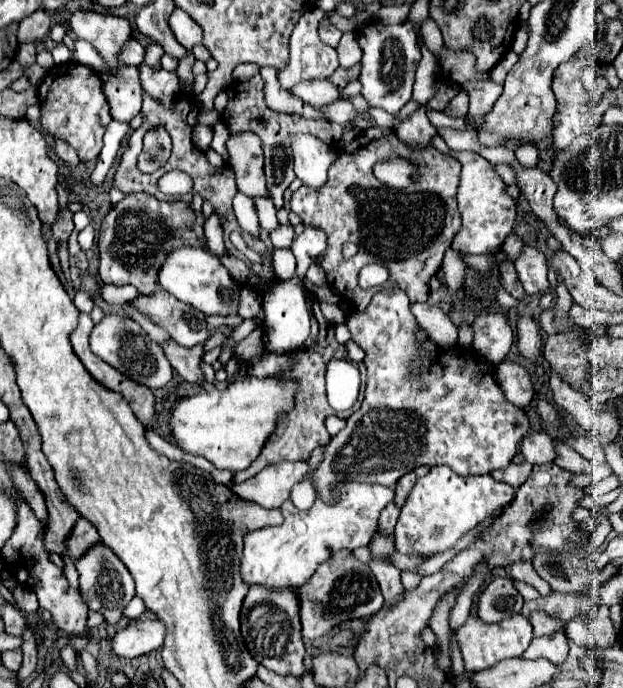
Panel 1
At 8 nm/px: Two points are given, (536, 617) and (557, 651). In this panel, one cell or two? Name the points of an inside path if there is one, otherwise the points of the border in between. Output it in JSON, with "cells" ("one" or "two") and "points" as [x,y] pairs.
{"cells":"two","points":[[534,637],[540,638],[543,636],[552,636],[555,635],[557,632],[565,631]]}

